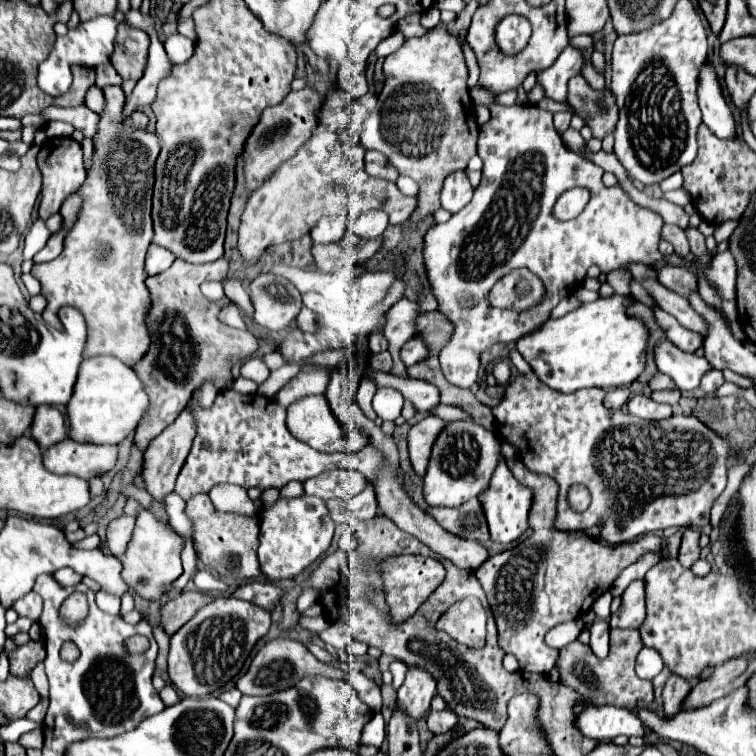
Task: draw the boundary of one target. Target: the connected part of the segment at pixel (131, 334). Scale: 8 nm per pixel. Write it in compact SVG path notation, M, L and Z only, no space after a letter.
M104 87L104 111L100 113L98 131L94 135L94 153L92 153L92 167L84 185L78 189L82 197L82 207L76 215L72 229L64 237L64 251L48 263L40 263L32 267L32 275L42 285L42 295L48 299L48 307L44 309L42 317L48 325L62 329L58 321L58 309L64 305L72 305L80 309L88 323L88 339L84 347L84 357L94 355L112 355L134 367L150 347L150 333L146 325L148 311L152 307L150 291L146 287L146 271L144 271L144 257L146 249L152 241L152 187L154 187L154 161L160 153L160 143L154 133L140 131L134 127L124 125L122 107L124 107L124 93L122 87Z

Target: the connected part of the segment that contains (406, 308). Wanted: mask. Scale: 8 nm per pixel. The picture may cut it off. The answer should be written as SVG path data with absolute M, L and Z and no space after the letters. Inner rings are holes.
M410 299L396 301L388 311L388 321L384 327L384 337L388 339L388 351L394 359L392 375L408 379L406 365L400 361L400 347L414 335L416 323L416 303Z

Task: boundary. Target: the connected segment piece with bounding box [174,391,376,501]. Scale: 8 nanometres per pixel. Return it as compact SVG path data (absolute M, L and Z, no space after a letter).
M236 391L218 393L210 409L194 407L192 415L196 417L196 437L174 489L184 501L198 493L208 493L220 483L232 483L244 489L258 487L260 491L266 491L272 487L282 489L290 481L306 481L332 469L360 469L360 473L368 477L372 475L372 467L376 467L376 451L370 447L358 451L358 455L328 455L294 439L286 427L286 409L274 399L268 401L258 393L254 397Z

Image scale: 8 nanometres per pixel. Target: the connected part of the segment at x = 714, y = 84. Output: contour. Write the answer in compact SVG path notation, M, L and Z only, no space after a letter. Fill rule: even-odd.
M710 63L704 65L704 75L700 75L700 109L704 115L704 125L720 139L736 139L738 125L732 117L730 107L722 95L718 77Z

